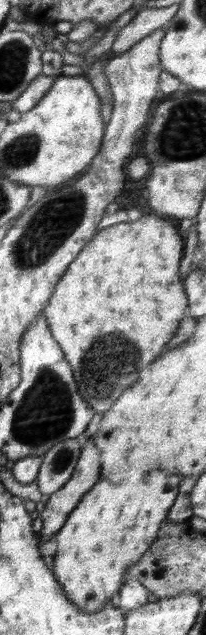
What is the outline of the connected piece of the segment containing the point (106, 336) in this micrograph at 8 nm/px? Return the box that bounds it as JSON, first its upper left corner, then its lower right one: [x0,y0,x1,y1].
[45,216,187,414]

